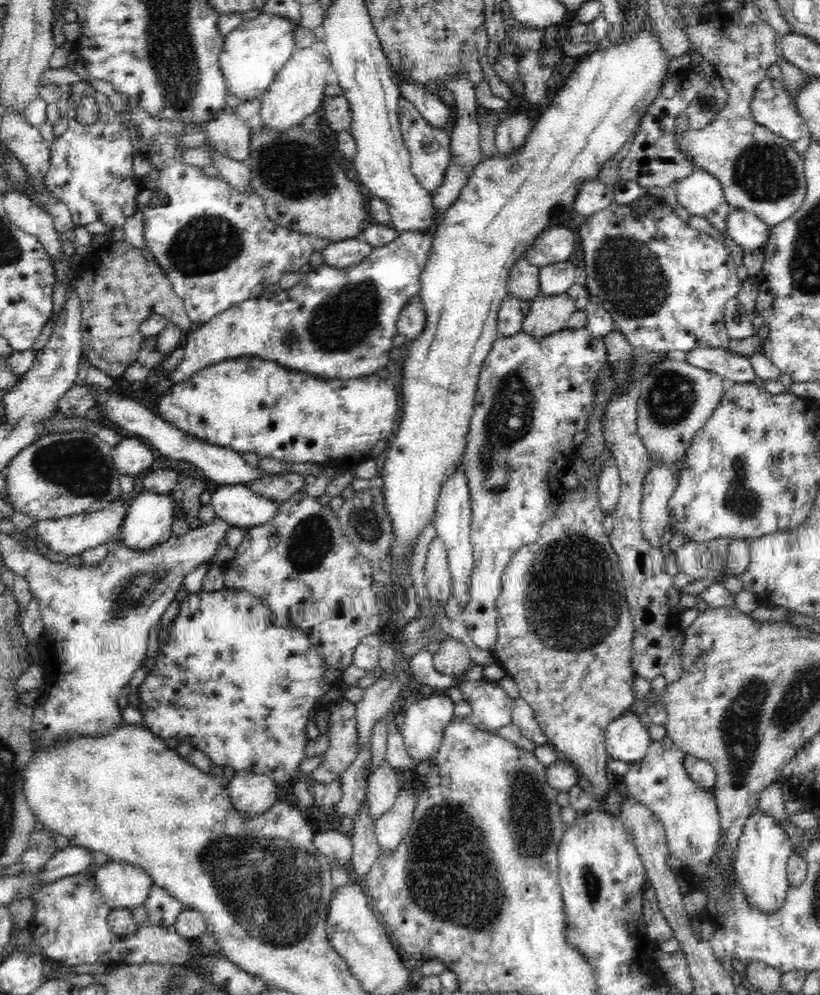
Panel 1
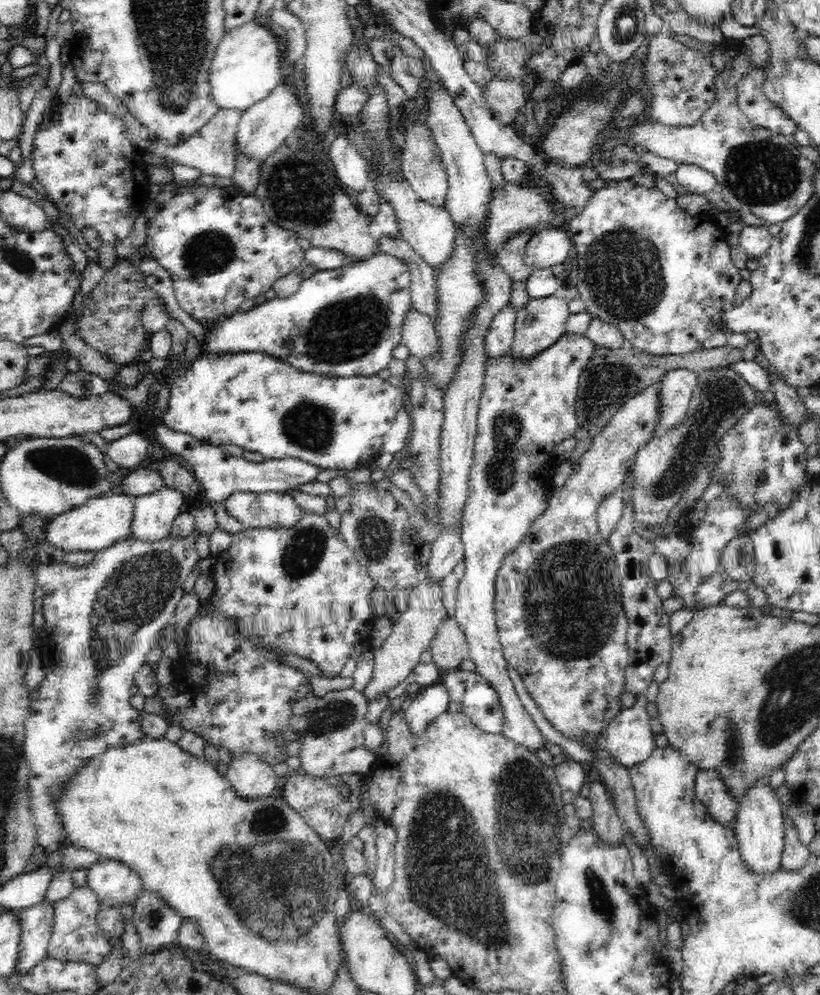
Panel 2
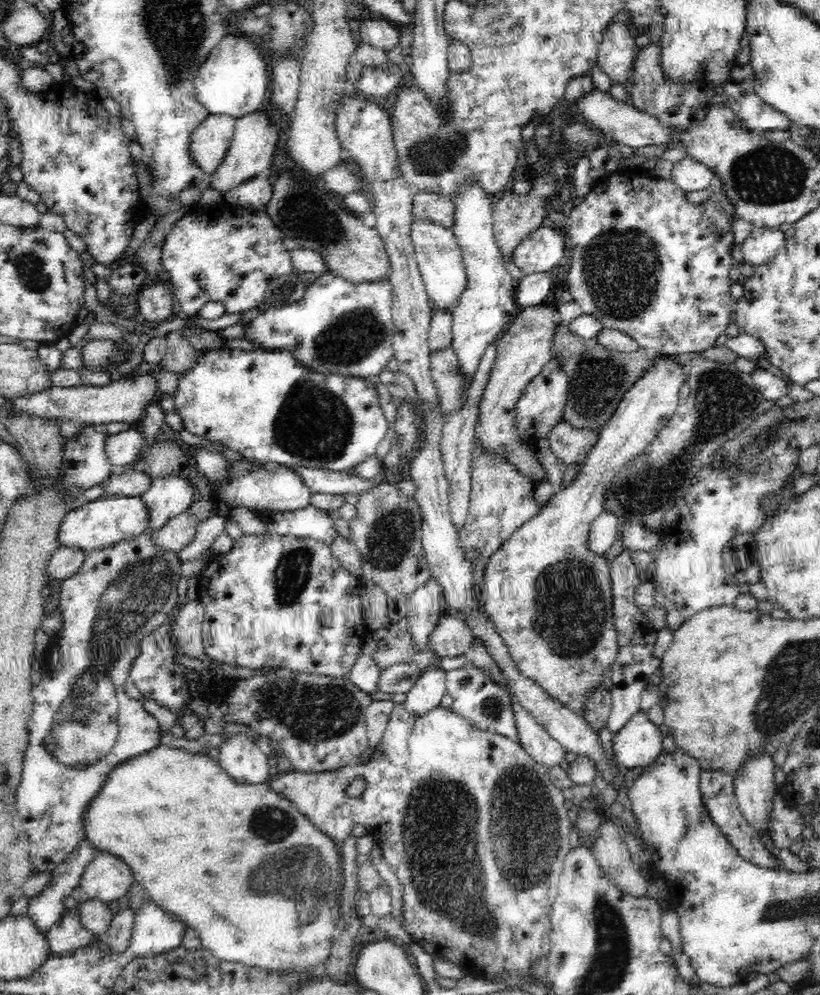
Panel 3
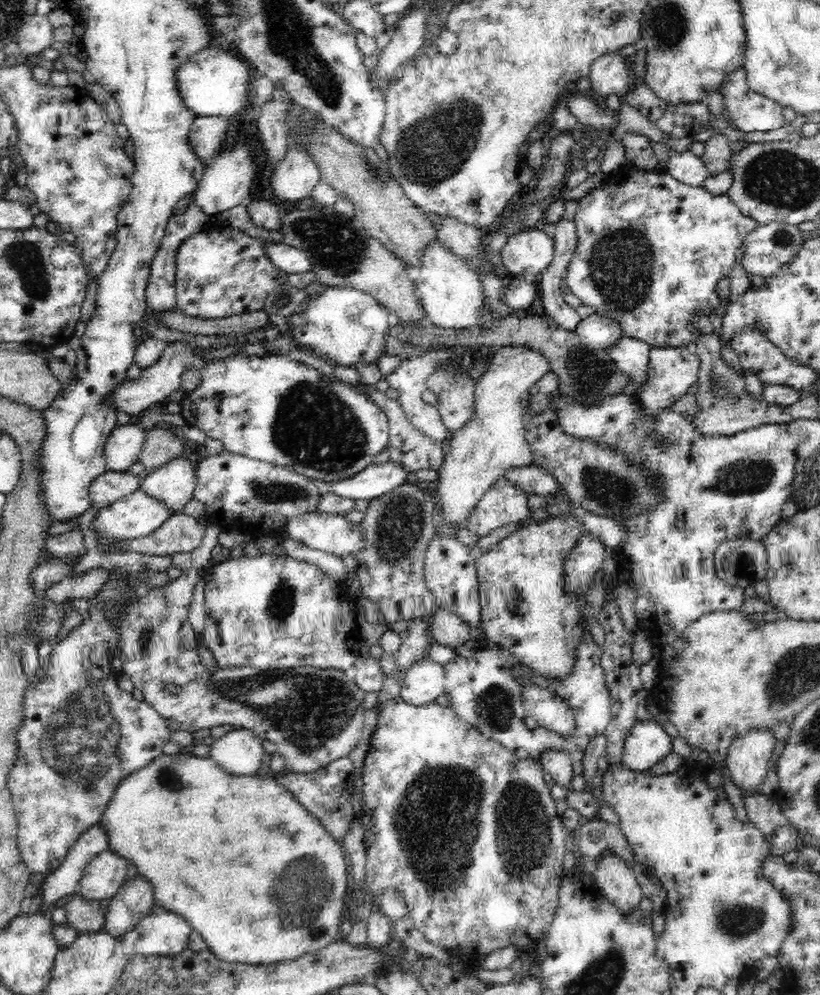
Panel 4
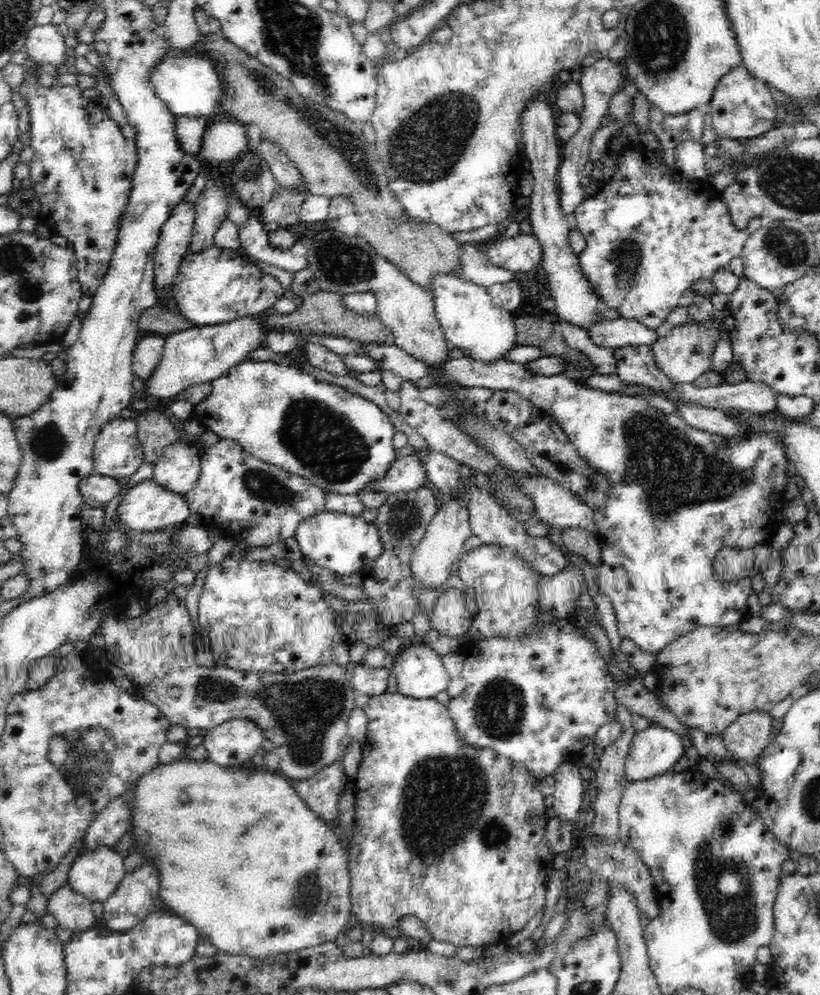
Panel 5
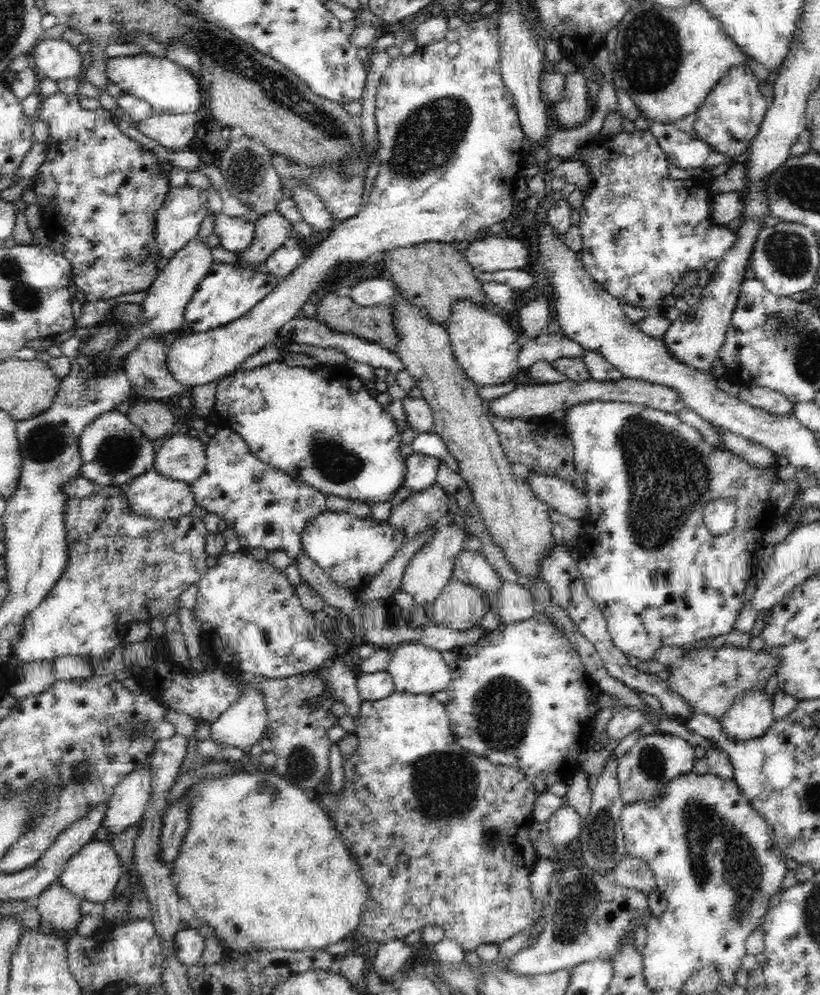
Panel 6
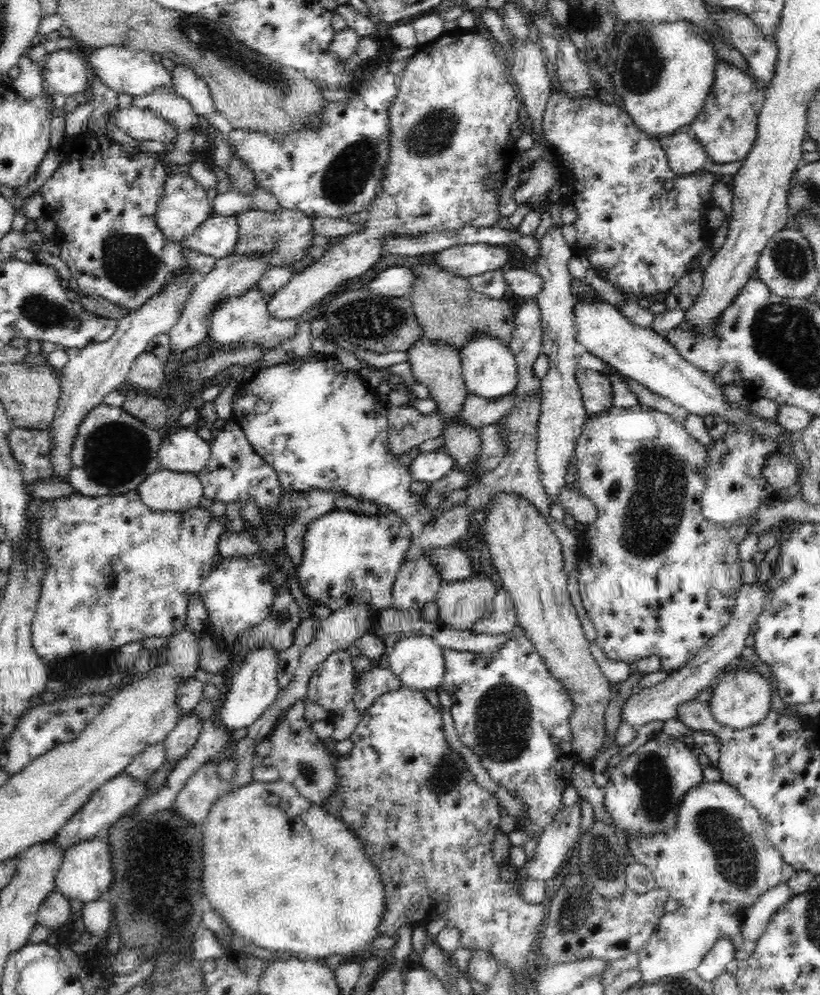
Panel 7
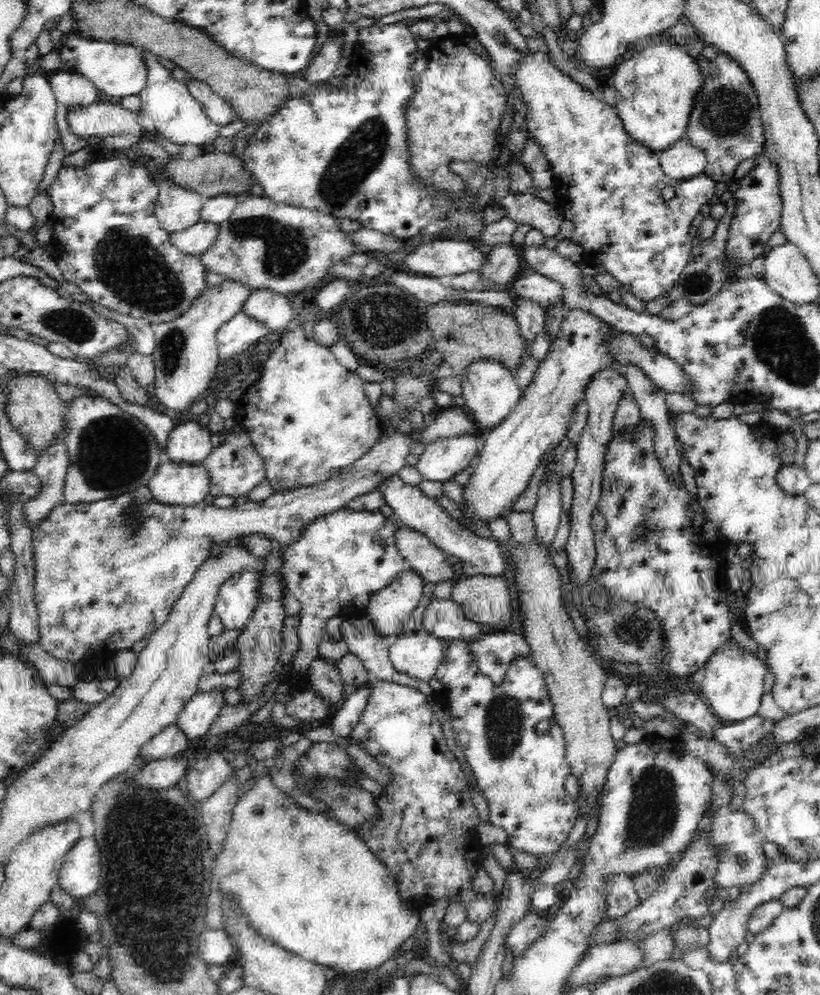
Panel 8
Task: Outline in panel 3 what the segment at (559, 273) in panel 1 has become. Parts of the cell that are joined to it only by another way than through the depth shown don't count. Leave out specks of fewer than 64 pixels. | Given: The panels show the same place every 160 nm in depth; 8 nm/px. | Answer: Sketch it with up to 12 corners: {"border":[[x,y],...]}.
{"border":[[551,271],[516,281],[519,308],[543,305],[553,295]]}

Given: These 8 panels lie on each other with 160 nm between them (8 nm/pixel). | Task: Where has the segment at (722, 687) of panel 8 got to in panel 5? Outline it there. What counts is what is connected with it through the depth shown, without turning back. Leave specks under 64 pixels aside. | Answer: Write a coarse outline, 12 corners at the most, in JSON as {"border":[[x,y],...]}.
{"border":[[771,714],[739,715],[722,732],[728,756],[754,766],[772,739]]}

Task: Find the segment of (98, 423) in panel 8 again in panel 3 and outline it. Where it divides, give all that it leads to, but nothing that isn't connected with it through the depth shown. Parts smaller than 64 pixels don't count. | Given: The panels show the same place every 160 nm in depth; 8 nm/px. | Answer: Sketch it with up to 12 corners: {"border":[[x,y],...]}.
{"border":[[130,428],[106,439],[114,466],[135,462],[144,446],[140,430]]}

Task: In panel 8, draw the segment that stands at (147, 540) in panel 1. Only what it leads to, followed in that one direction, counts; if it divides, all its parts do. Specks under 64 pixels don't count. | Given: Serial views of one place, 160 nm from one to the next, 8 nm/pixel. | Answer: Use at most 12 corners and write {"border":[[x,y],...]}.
{"border":[[176,424],[161,462],[204,464],[209,427]]}

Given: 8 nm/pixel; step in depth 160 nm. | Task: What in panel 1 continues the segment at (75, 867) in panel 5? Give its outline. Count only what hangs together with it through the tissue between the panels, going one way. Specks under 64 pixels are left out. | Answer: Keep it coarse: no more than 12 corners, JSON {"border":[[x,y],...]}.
{"border":[[124,861],[92,876],[111,909],[143,906],[150,874]]}

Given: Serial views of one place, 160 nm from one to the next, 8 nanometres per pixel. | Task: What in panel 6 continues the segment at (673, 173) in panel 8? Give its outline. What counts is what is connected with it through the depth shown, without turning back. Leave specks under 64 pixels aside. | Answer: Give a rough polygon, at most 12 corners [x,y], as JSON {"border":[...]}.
{"border":[[649,120],[668,161],[701,171],[711,146],[696,132]]}

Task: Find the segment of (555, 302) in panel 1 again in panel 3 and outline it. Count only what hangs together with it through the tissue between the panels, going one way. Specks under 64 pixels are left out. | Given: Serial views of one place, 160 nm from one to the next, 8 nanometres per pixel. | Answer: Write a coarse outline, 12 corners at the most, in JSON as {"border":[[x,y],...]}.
{"border":[[557,303],[520,308],[499,337],[474,445],[533,481],[517,402],[553,357]]}

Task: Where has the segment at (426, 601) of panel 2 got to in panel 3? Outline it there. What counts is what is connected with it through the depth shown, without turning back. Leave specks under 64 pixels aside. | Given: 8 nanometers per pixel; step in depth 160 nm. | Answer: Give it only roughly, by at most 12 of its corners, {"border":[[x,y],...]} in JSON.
{"border":[[408,619],[392,622],[377,642],[381,671],[413,665],[417,654]]}

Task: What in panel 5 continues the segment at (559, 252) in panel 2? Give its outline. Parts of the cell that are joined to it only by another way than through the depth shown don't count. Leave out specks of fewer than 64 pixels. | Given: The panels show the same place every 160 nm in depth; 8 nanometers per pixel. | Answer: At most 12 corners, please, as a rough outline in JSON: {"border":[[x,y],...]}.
{"border":[[527,228],[483,243],[490,264],[530,272],[542,248]]}

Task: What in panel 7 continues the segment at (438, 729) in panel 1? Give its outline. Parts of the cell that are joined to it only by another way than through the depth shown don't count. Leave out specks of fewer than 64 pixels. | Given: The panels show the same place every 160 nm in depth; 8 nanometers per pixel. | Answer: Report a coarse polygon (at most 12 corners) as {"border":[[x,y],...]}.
{"border":[[426,635],[398,639],[385,665],[412,690],[439,690],[444,650]]}

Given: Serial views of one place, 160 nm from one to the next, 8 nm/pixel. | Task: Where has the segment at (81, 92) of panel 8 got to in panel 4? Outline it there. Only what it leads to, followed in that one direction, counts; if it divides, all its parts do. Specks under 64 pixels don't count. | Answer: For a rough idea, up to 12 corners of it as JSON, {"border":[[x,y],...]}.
{"border":[[34,13],[20,26],[16,40],[22,54],[51,48],[54,28]]}

